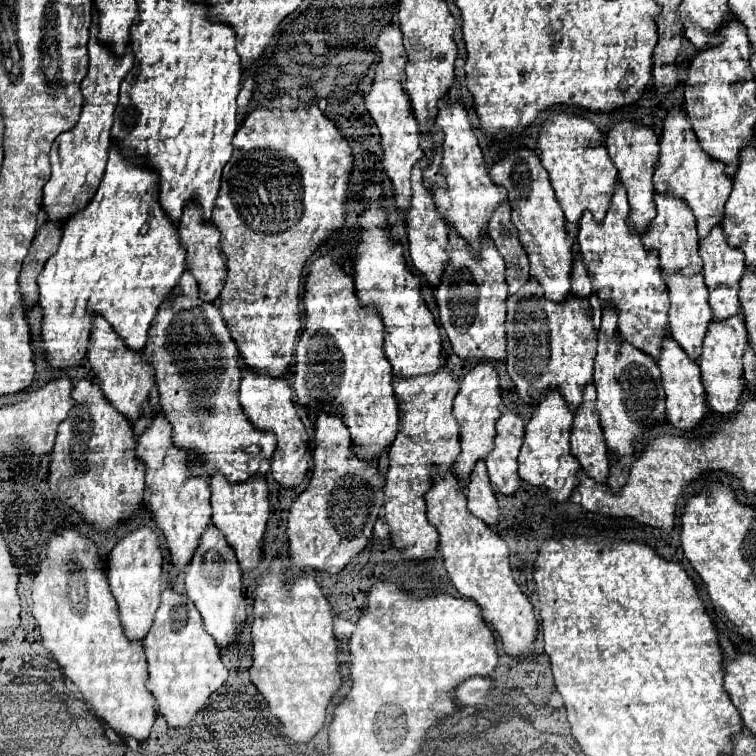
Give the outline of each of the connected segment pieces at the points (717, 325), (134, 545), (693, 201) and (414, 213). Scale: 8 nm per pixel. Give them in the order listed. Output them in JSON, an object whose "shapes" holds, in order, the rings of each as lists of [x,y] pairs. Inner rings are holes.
{"shapes":[[[[735,314],[727,320],[713,320],[707,326],[707,334],[703,338],[703,352],[699,356],[699,368],[701,368],[701,382],[707,392],[709,406],[715,412],[729,414],[735,412],[739,406],[739,398],[743,392],[743,362],[741,356],[747,346],[747,330],[743,314]]],[[[137,524],[131,530],[131,534],[125,534],[109,554],[109,566],[107,566],[109,586],[119,604],[121,622],[129,638],[145,638],[145,634],[151,628],[155,610],[159,606],[159,592],[163,588],[161,566],[163,566],[163,554],[159,548],[159,536],[145,524]]],[[[671,108],[665,114],[663,120],[663,134],[661,134],[661,152],[659,152],[659,162],[653,174],[653,184],[655,190],[679,196],[683,198],[695,218],[697,218],[697,232],[699,236],[707,236],[709,230],[723,220],[723,206],[731,194],[733,180],[725,172],[727,166],[723,162],[715,162],[699,144],[687,114],[681,108]]],[[[417,162],[413,166],[413,174],[411,174],[411,188],[413,188],[413,196],[411,196],[411,208],[407,212],[407,240],[409,240],[409,254],[413,260],[413,266],[425,274],[427,282],[431,286],[437,286],[443,274],[443,266],[447,264],[447,234],[451,230],[451,226],[443,220],[443,216],[437,210],[437,204],[431,196],[431,192],[425,188],[423,184],[423,164]]]]}

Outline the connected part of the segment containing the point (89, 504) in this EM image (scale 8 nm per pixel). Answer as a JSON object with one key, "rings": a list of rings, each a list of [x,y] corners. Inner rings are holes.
{"rings":[[[81,378],[75,382],[71,390],[71,398],[75,400],[75,406],[71,408],[71,416],[59,424],[55,448],[51,452],[51,466],[49,466],[49,486],[55,498],[63,500],[67,506],[75,508],[83,518],[97,528],[111,532],[121,520],[131,518],[133,510],[143,502],[145,494],[145,464],[137,458],[137,440],[131,428],[131,422],[127,416],[123,416],[117,408],[111,406],[111,402],[103,396],[103,390],[99,388],[99,382]]]}

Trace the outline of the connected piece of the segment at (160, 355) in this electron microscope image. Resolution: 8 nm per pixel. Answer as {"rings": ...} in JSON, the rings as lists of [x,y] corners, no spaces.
{"rings":[[[185,270],[177,290],[159,306],[159,312],[149,328],[149,338],[143,356],[153,364],[161,406],[173,426],[173,440],[179,448],[193,450],[203,460],[203,474],[223,472],[231,482],[243,482],[259,472],[261,458],[271,458],[275,450],[273,432],[257,430],[243,414],[239,404],[239,350],[227,330],[227,324],[215,302],[199,300],[197,280]]]}

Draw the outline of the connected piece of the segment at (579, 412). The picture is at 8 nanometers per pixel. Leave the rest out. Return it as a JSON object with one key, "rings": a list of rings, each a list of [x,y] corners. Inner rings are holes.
{"rings":[[[589,382],[583,390],[583,402],[575,410],[571,426],[571,452],[583,466],[583,470],[593,476],[597,482],[607,482],[609,458],[599,424],[599,414],[593,408],[595,404],[595,384]]]}

